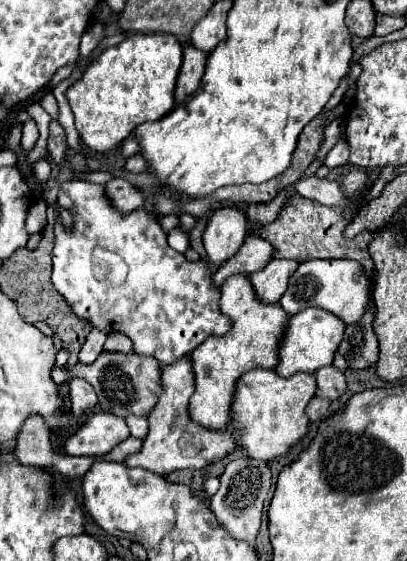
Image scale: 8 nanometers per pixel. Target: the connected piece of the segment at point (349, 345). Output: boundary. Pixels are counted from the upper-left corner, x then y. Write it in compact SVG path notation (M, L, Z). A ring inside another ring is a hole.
M366 310L362 322L346 328L346 338L338 348L338 354L346 358L348 368L364 370L376 364L378 360L378 342L372 332L372 310Z

